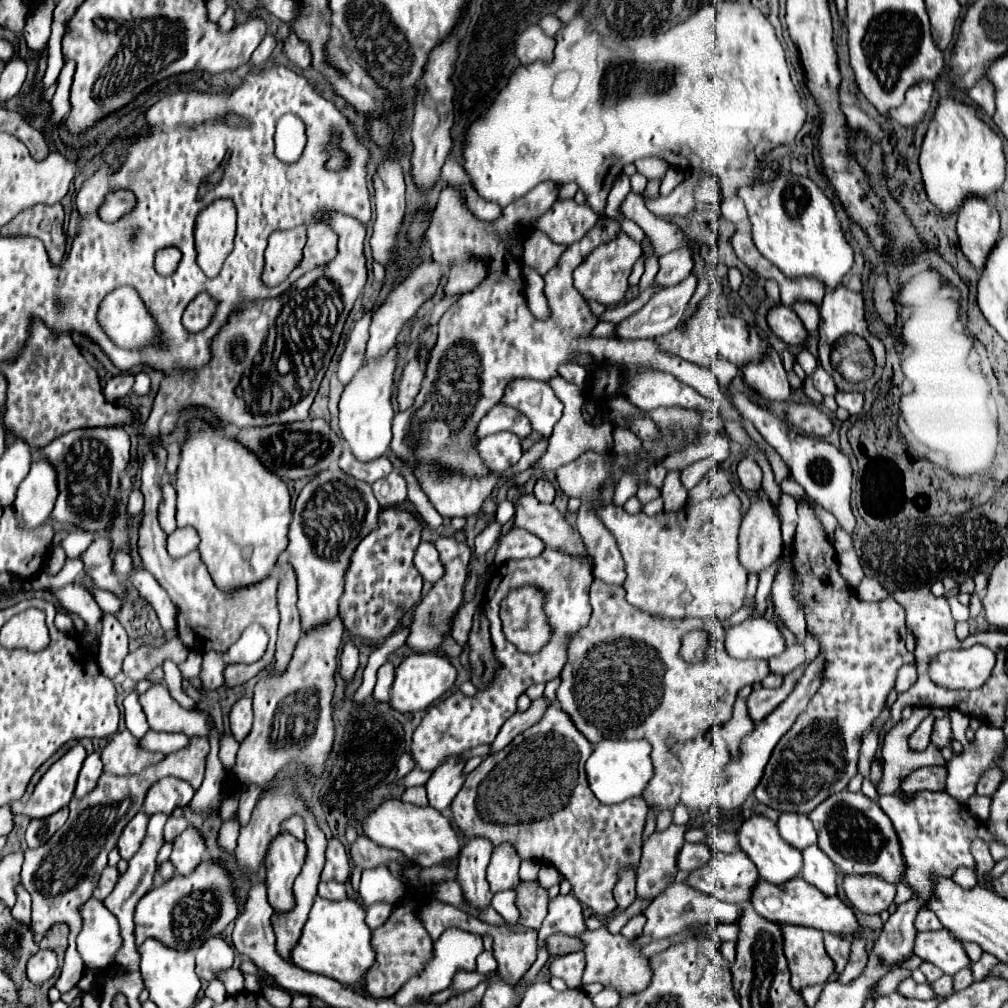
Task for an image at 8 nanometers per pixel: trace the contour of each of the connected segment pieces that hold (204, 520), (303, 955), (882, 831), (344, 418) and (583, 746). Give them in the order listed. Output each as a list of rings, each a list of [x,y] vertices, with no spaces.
[[[199,420],[191,422],[189,424],[189,436],[183,444],[183,450],[181,450],[181,464],[179,464],[179,470],[177,470],[177,528],[183,528],[183,526],[191,526],[197,530],[201,542],[199,542],[199,554],[201,554],[201,560],[207,564],[209,568],[209,574],[213,576],[217,588],[221,588],[221,592],[225,594],[233,594],[241,588],[247,588],[247,586],[253,586],[257,582],[263,582],[265,578],[271,576],[277,560],[279,560],[279,554],[287,548],[287,530],[289,530],[289,522],[291,522],[291,496],[289,496],[289,490],[287,490],[287,484],[279,478],[279,476],[273,476],[273,472],[267,472],[267,468],[257,460],[257,456],[253,456],[253,452],[245,452],[245,448],[241,448],[239,444],[233,444],[233,440],[229,440],[227,434],[223,434],[221,430],[217,428],[211,428]]]
[[[317,896],[309,912],[309,920],[303,928],[303,934],[299,938],[299,944],[293,948],[293,962],[301,970],[333,978],[343,986],[353,986],[361,982],[367,970],[375,964],[371,930],[365,924],[363,906],[349,898],[341,902],[331,902]]]
[[[843,790],[819,804],[809,818],[817,830],[819,848],[833,860],[839,872],[877,872],[877,876],[885,876],[885,880],[893,880],[893,884],[905,882],[905,862],[901,860],[897,834],[893,832],[893,824],[889,824],[889,816],[885,816],[875,800],[861,792],[853,794]]]
[[[395,348],[385,354],[385,360],[373,360],[369,368],[361,368],[351,382],[345,386],[343,396],[339,400],[339,430],[343,440],[349,444],[353,456],[361,462],[371,462],[389,450],[391,442],[391,386],[395,374]]]
[[[559,704],[549,708],[541,722],[527,728],[521,736],[513,738],[503,750],[483,758],[483,762],[467,774],[467,780],[451,804],[455,824],[465,838],[485,836],[493,846],[511,842],[523,860],[539,860],[555,864],[555,868],[573,886],[575,898],[587,904],[595,914],[609,914],[615,910],[613,886],[621,872],[621,866],[637,866],[641,856],[643,826],[647,816],[647,802],[639,798],[623,800],[621,804],[601,804],[585,778],[585,760],[591,756],[593,744],[575,728],[567,712]]]

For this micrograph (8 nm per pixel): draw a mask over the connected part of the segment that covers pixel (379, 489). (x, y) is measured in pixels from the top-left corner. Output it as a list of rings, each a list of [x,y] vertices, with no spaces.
[[[393,470],[389,476],[377,480],[371,488],[381,508],[389,504],[403,504],[407,500],[407,484],[399,470]]]

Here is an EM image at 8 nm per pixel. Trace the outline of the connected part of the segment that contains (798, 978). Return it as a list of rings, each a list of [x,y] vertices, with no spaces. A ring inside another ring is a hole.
[[[779,924],[783,934],[783,952],[789,962],[791,984],[795,990],[811,984],[825,984],[833,972],[833,960],[823,948],[823,932],[817,928]]]

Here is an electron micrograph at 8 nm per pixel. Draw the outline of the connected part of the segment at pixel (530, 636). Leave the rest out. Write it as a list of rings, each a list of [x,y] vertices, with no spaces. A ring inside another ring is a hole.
[[[521,588],[505,598],[501,608],[503,630],[521,652],[533,654],[549,642],[549,626],[545,624],[541,604],[543,600],[539,600],[535,588]]]

